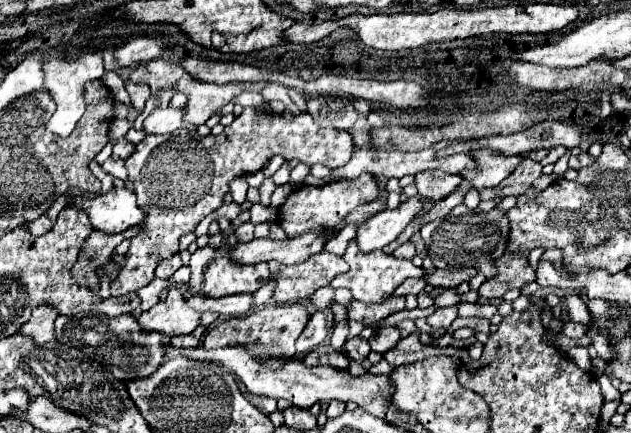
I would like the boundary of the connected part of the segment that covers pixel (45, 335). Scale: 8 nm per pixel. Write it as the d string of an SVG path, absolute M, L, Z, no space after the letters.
M39 305L33 309L31 313L31 319L19 329L21 335L27 335L33 339L35 345L41 345L41 343L47 343L51 341L55 335L53 335L53 321L57 317L57 311L49 305Z

